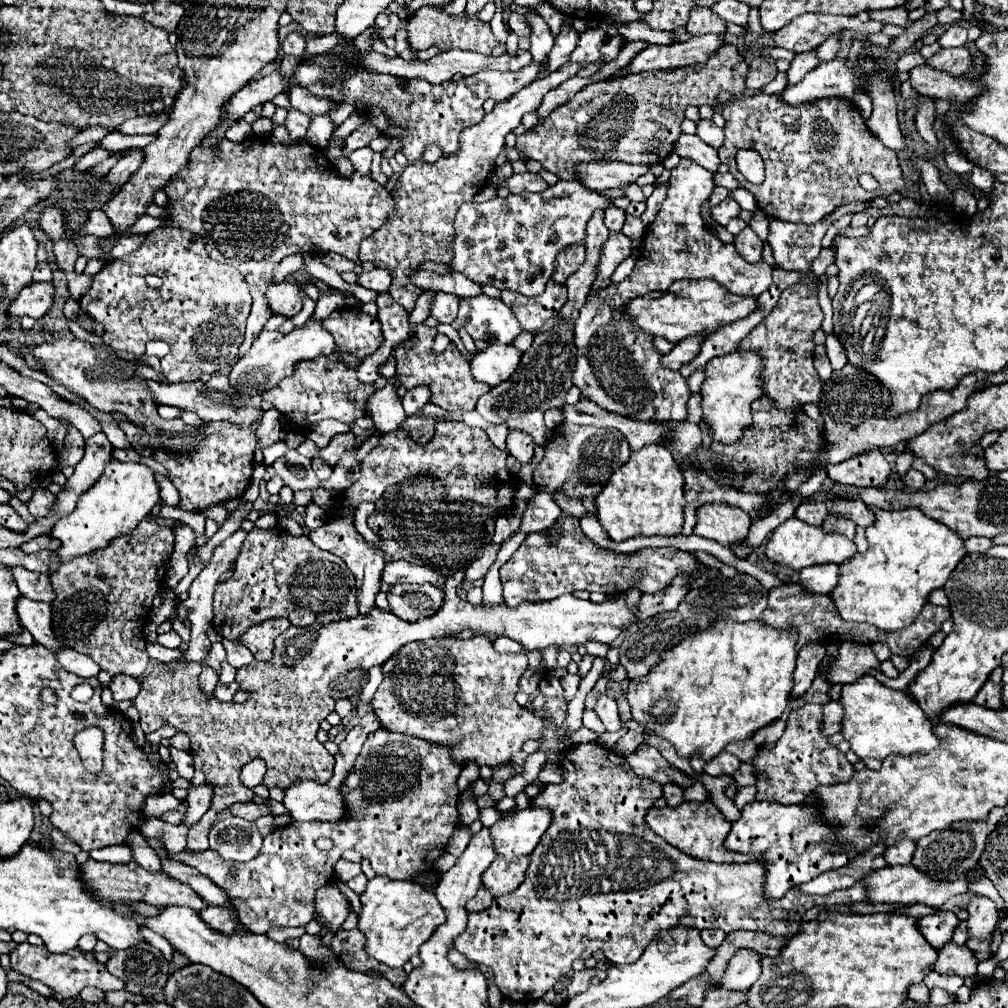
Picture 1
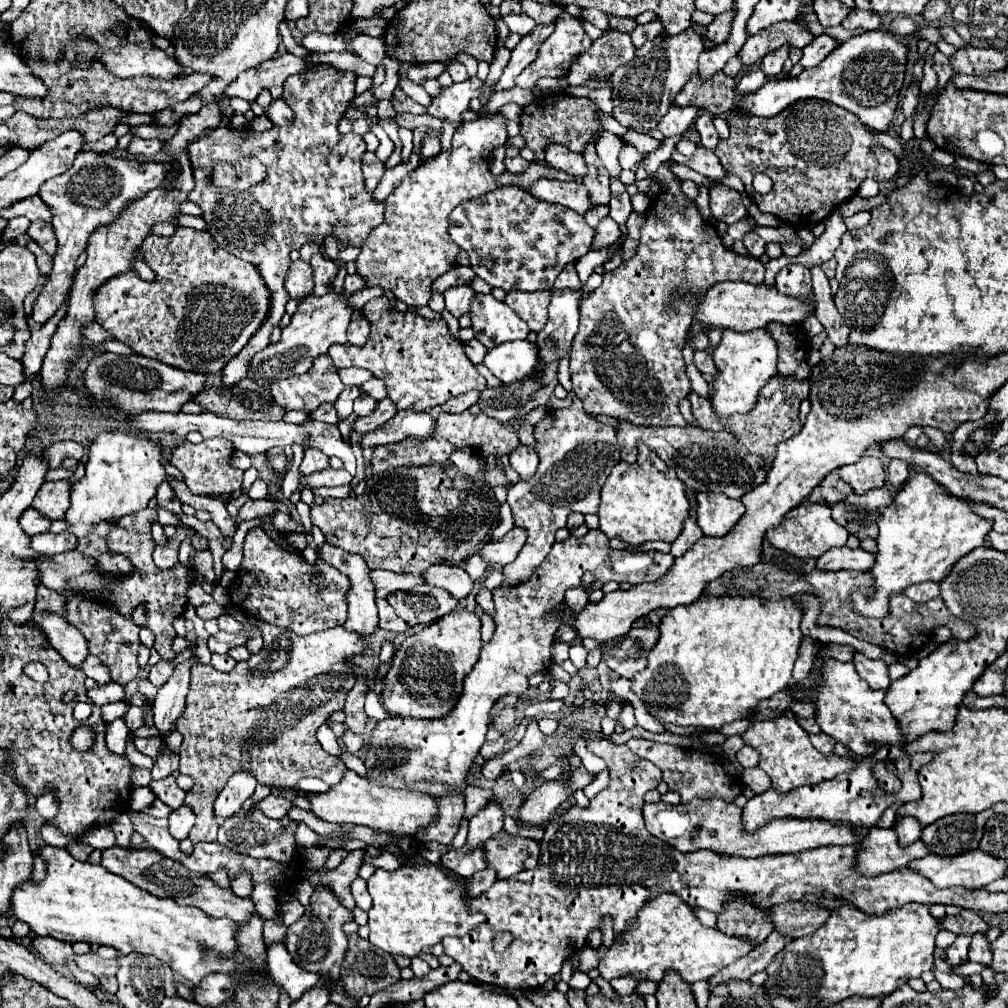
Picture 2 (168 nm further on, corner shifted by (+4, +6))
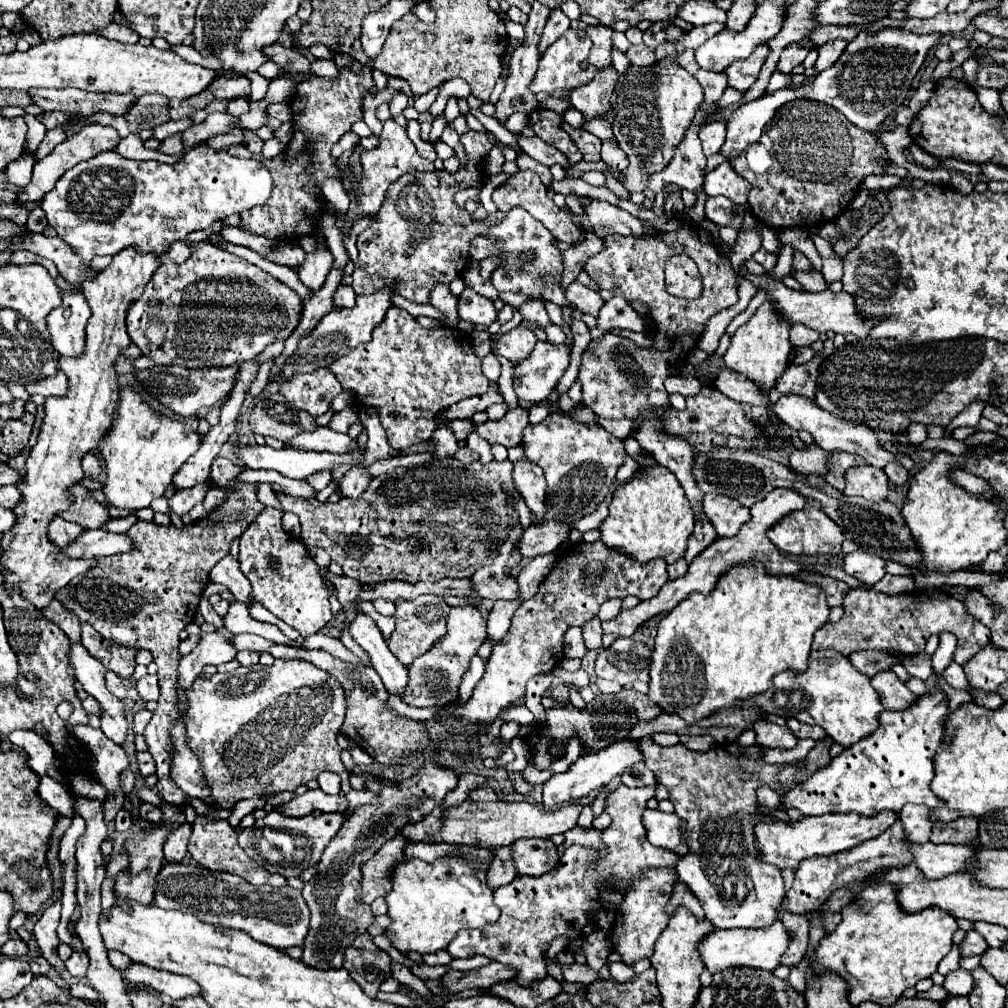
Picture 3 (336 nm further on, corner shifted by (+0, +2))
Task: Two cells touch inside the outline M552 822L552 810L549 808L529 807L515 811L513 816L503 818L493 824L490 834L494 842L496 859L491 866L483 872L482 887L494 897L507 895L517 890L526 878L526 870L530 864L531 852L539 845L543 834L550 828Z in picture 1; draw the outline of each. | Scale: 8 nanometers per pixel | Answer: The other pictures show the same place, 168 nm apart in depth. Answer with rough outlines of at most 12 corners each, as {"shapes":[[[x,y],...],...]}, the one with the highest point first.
{"shapes":[[[529,807],[490,828],[495,853],[530,856],[551,822]],[[497,855],[483,872],[482,887],[494,897],[523,884],[530,856]]]}

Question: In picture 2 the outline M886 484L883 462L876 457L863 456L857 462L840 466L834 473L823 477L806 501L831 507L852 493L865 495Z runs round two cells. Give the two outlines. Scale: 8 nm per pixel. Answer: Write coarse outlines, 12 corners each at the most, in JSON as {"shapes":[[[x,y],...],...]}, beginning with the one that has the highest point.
{"shapes":[[[863,456],[835,472],[859,495],[887,484],[885,466]],[[834,472],[822,478],[806,501],[831,507],[852,493]]]}

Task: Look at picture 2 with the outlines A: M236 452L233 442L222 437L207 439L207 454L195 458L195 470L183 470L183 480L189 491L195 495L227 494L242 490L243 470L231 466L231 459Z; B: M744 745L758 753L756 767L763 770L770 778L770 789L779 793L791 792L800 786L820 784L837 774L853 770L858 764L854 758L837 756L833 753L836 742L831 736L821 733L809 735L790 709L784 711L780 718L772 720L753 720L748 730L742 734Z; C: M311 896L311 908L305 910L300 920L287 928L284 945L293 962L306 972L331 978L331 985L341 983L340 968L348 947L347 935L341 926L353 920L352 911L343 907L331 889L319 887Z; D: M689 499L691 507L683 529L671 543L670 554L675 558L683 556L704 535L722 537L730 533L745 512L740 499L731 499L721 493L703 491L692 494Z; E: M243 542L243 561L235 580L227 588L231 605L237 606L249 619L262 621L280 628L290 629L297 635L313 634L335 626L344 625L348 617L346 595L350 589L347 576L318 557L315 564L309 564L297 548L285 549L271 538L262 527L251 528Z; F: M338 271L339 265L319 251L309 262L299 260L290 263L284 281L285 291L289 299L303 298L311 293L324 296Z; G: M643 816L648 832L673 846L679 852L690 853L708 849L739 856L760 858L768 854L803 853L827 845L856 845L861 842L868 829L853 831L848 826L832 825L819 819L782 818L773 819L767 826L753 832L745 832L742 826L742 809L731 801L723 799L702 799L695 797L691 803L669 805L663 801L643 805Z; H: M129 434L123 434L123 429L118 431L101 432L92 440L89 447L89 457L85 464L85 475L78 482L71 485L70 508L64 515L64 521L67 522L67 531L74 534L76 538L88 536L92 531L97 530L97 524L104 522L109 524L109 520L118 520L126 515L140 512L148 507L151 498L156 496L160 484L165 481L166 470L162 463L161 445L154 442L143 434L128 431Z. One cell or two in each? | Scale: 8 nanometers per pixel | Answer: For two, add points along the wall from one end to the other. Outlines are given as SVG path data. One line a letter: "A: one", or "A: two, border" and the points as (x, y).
A: one
B: two, border (810, 735), (811, 743), (820, 752), (832, 753)
C: one
D: two, border (696, 493), (695, 521), (704, 534)
E: one
F: two, border (309, 262), (313, 275), (313, 292)
G: one
H: one

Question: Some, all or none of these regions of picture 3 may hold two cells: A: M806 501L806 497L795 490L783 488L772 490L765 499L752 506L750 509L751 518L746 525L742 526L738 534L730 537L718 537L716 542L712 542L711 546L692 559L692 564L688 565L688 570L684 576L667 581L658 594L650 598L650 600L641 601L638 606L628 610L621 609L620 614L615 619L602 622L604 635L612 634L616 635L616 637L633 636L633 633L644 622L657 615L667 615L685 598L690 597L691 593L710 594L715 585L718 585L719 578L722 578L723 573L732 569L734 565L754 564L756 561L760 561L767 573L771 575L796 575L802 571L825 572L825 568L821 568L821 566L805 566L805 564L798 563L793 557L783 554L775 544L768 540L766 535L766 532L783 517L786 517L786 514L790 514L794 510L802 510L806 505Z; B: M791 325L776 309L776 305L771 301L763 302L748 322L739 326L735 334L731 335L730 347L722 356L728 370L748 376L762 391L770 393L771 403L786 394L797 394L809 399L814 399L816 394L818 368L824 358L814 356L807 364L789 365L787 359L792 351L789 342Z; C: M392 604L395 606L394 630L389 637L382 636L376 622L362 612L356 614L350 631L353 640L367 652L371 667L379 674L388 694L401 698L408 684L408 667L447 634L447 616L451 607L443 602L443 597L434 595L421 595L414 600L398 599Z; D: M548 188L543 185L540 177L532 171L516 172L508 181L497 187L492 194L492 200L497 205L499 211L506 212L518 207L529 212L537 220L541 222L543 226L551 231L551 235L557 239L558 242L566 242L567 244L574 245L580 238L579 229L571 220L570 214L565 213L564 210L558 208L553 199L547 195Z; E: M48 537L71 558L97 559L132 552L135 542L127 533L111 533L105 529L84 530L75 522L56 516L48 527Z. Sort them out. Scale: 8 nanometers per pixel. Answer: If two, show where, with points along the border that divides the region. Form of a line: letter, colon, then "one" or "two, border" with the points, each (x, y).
A: one
B: two, border (788, 364), (770, 388), (770, 392)
C: two, border (385, 638), (384, 641), (388, 649), (407, 667)
D: one
E: two, border (84, 530), (73, 541), (62, 549)

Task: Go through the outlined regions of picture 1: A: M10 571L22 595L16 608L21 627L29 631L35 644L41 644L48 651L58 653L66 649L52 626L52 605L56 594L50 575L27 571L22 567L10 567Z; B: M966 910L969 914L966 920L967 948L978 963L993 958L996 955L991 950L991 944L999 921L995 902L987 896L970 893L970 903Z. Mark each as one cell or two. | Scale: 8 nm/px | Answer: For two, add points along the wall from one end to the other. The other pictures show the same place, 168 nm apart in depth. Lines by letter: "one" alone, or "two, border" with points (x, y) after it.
A: two, border (22, 595), (37, 600), (51, 605)
B: one

